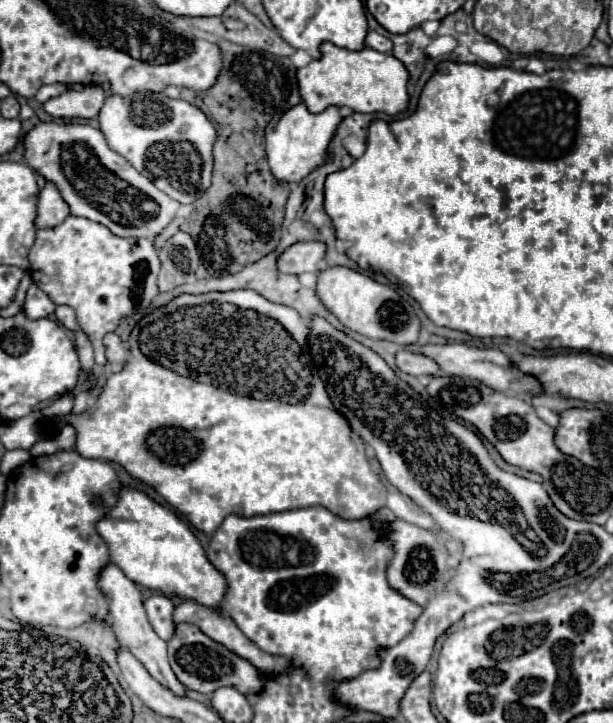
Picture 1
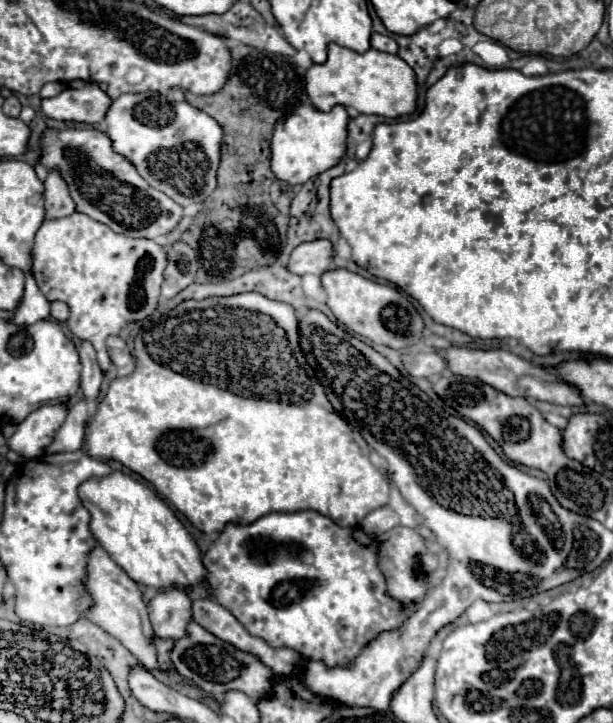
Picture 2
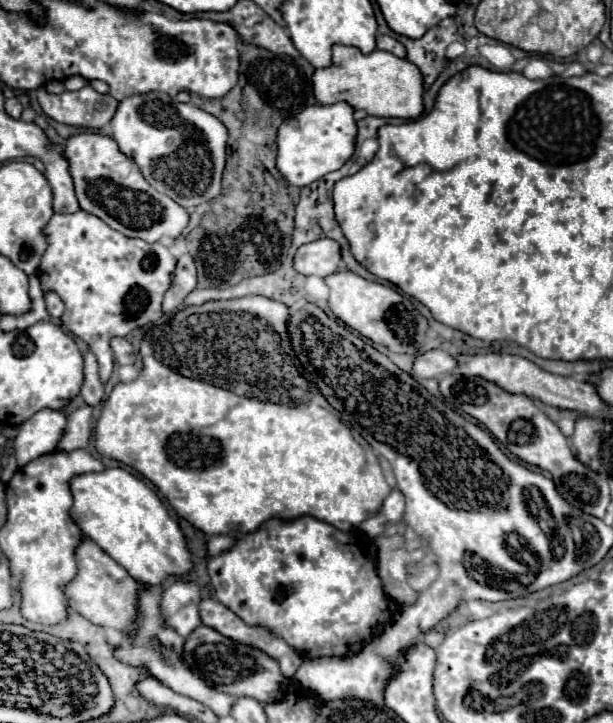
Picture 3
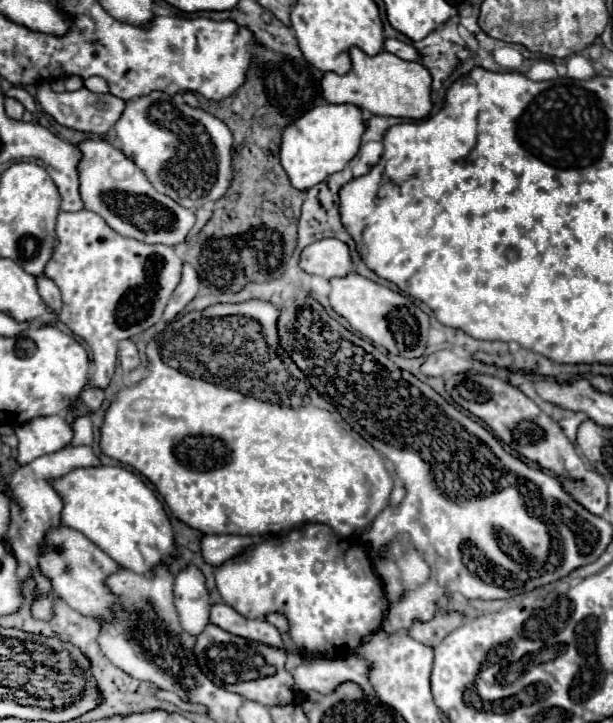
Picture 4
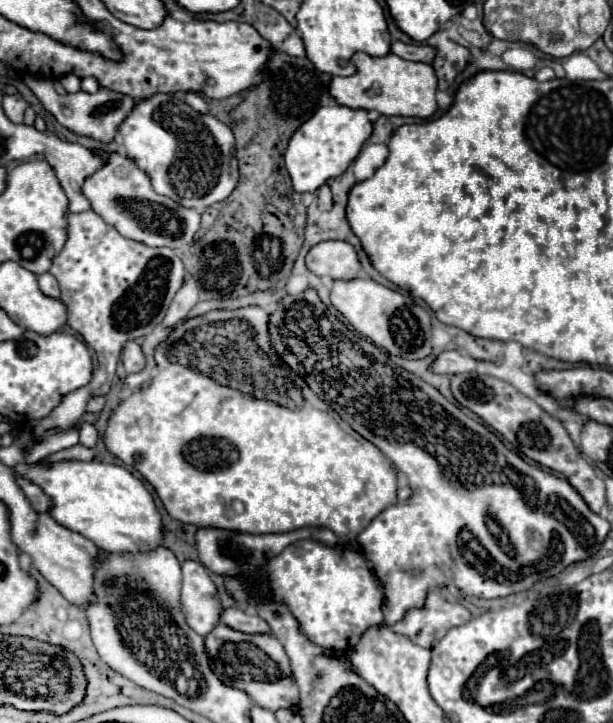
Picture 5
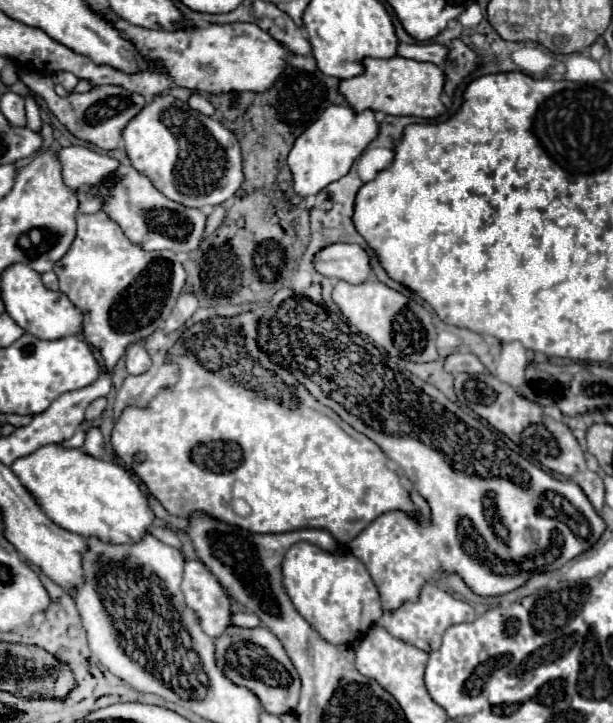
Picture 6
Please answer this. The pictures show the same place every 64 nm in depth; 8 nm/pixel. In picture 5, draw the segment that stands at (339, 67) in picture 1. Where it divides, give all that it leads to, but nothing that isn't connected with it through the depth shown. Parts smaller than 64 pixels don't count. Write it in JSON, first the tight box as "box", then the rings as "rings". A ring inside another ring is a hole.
{"box":[330,52,436,118],"rings":[[[356,52],[352,62],[356,62],[356,74],[352,76],[332,76],[330,96],[350,108],[378,110],[384,116],[412,116],[430,118],[436,112],[436,74],[430,64],[410,62],[398,58],[396,54],[386,54],[372,58],[364,52]]]}

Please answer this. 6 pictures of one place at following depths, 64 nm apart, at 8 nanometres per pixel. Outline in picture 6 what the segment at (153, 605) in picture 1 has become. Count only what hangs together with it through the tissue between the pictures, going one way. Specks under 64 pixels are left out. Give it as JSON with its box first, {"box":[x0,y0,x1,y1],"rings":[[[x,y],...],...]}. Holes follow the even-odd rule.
{"box":[182,560,230,638],"rings":[[[188,560],[184,566],[182,592],[186,606],[198,614],[198,622],[210,638],[220,636],[230,626],[230,604],[216,576],[200,562]]]}

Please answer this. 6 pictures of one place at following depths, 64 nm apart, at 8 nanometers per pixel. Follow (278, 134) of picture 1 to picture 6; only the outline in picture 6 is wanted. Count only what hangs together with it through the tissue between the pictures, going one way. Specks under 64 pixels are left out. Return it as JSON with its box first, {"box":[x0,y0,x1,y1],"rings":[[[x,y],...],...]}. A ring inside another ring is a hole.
{"box":[288,106,378,196],"rings":[[[328,106],[316,122],[312,122],[294,142],[288,154],[288,166],[294,178],[294,190],[300,196],[318,194],[330,182],[348,174],[352,162],[362,154],[362,150],[378,136],[378,122],[372,110],[354,112],[350,106]]]}

